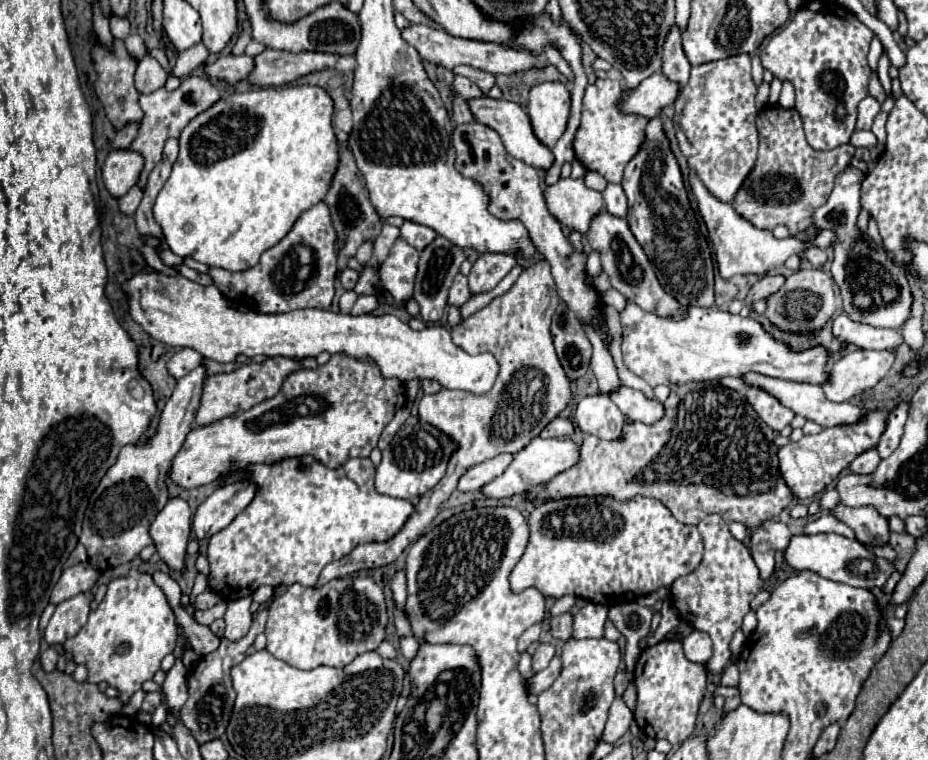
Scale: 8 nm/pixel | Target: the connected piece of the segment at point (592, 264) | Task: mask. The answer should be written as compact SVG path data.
M595 250L589 252L589 260L587 260L587 274L589 274L591 278L597 278L597 276L601 274L601 262L599 262L599 254L595 254Z

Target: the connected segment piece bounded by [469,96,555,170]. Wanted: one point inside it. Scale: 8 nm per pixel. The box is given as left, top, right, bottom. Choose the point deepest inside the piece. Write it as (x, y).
(512, 123)

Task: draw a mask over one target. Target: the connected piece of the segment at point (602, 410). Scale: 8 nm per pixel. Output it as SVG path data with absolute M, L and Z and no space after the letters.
M605 394L585 396L575 410L575 422L585 434L603 440L619 440L625 426L625 416Z

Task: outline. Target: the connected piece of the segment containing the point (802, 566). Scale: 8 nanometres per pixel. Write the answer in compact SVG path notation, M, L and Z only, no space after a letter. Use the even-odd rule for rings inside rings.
M801 534L801 536L793 536L789 548L785 550L785 560L795 570L811 570L811 572L817 572L819 576L823 576L827 580L835 580L835 582L843 582L843 584L857 586L857 588L867 588L867 590L881 588L887 582L887 578L891 576L891 572L895 570L893 562L875 556L861 542L849 540L845 536L839 536L839 534L817 534L817 536L803 536ZM861 560L871 560L873 570L859 570Z

